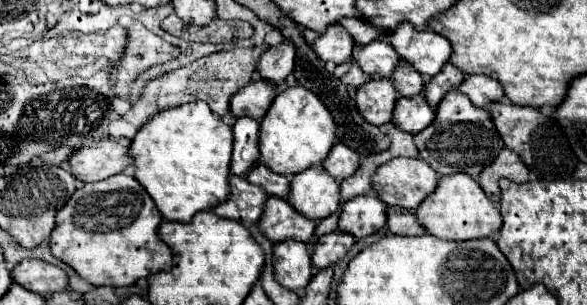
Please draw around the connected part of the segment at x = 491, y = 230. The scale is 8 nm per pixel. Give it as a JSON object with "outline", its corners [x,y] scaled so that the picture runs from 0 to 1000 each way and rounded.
{"outline":[[[792,567],[751,580],[741,633],[734,633],[734,646],[727,646],[714,672],[707,711],[731,770],[741,770],[744,784],[755,790],[792,790],[792,784],[819,784],[819,777],[847,784],[853,751],[850,685],[830,652],[816,600]]]}

